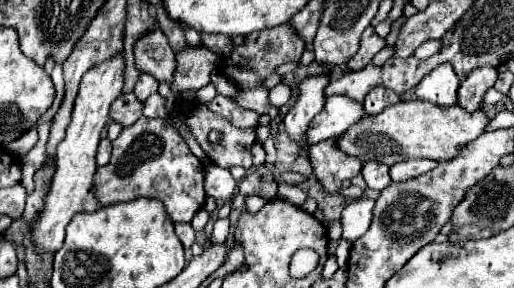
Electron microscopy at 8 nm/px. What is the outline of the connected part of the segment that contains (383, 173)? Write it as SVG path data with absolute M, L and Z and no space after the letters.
M365 162L363 164L363 178L367 182L367 188L381 192L387 184L391 184L389 178L389 166L387 164L379 164L379 162Z

